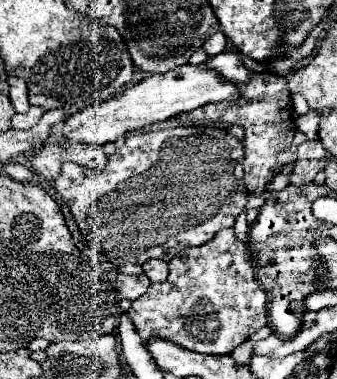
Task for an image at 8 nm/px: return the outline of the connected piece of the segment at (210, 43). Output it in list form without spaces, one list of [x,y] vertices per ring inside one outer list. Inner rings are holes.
[[[217,31],[217,33],[213,33],[213,35],[203,43],[203,49],[207,51],[207,55],[217,55],[217,53],[223,53],[225,45],[227,45],[225,35],[223,35],[221,31]]]

